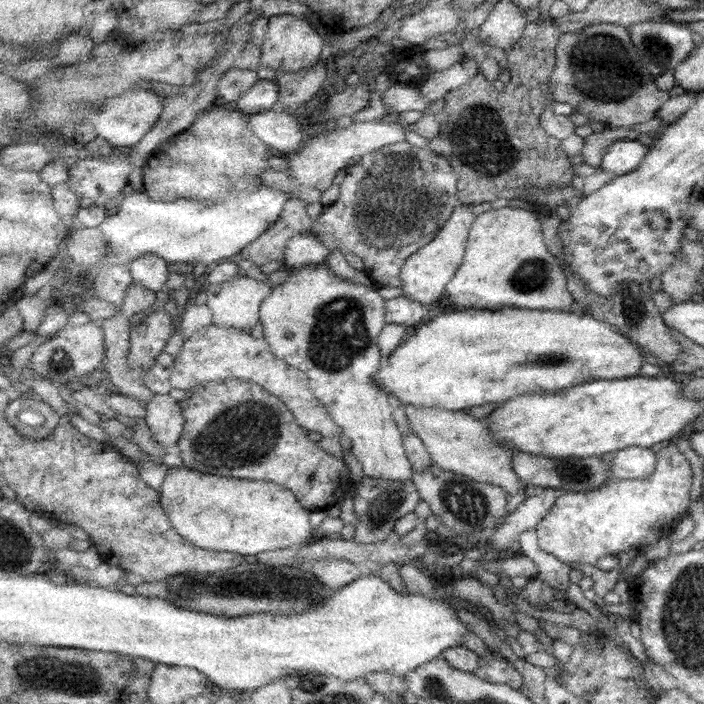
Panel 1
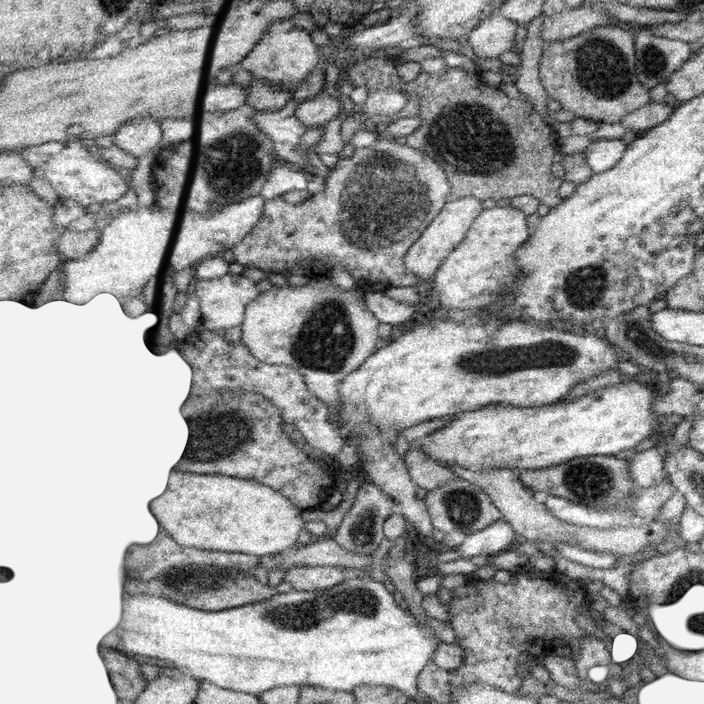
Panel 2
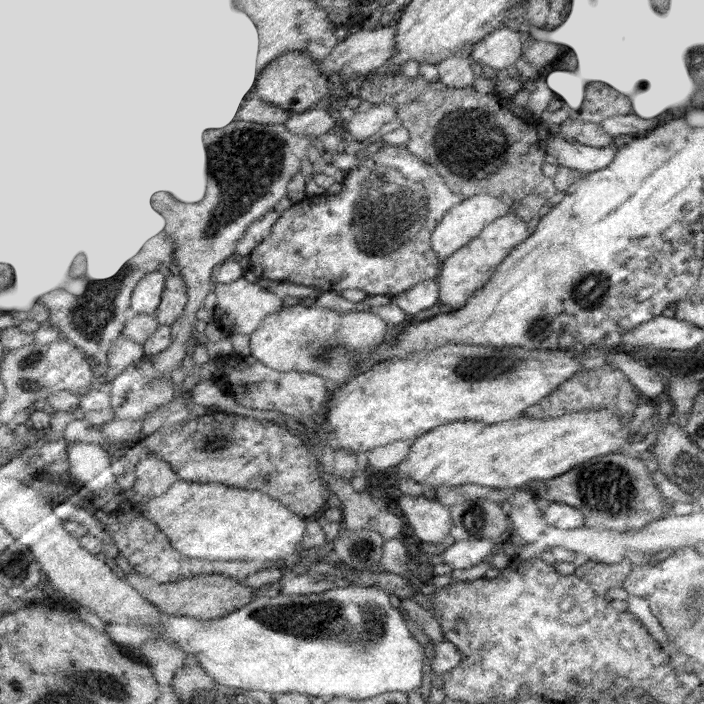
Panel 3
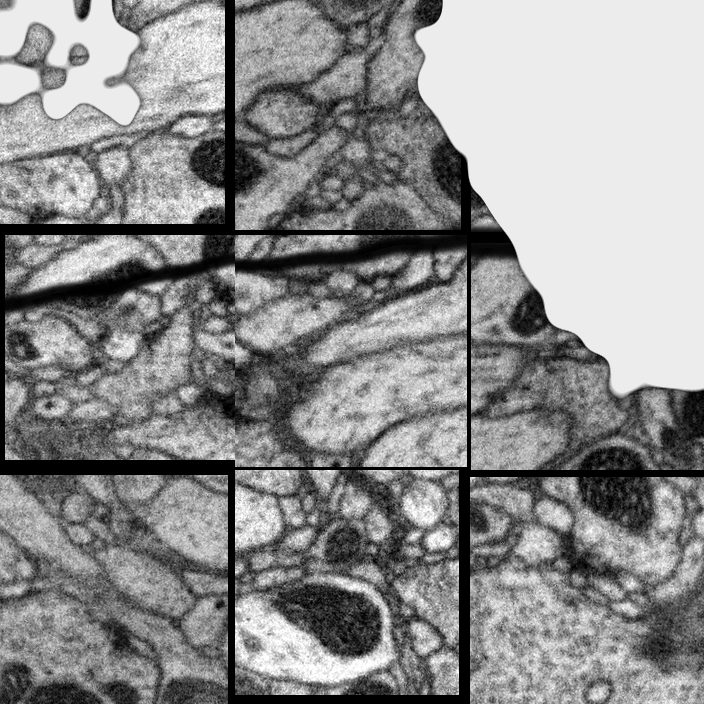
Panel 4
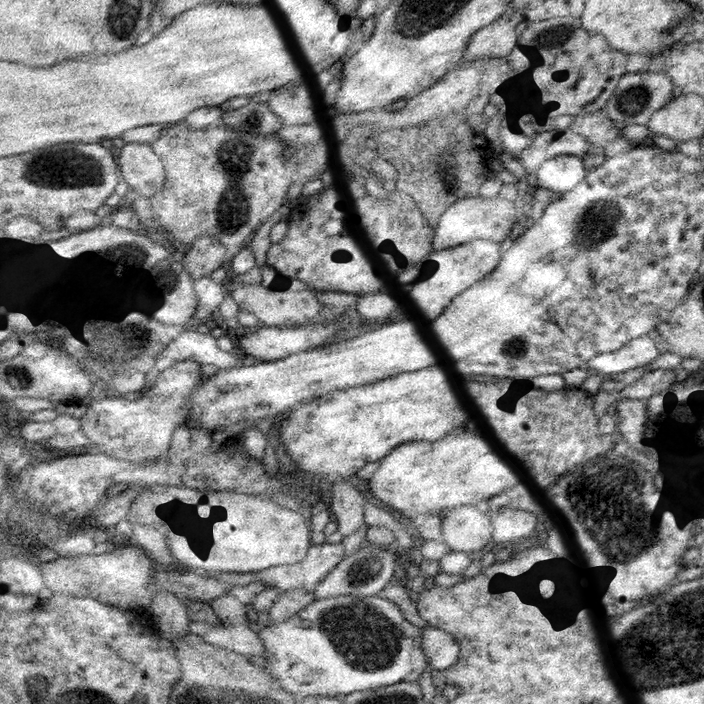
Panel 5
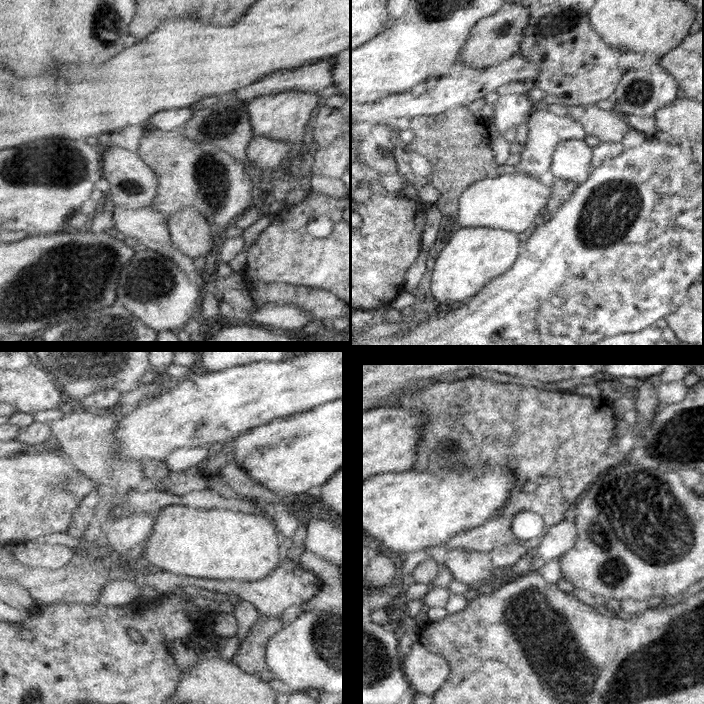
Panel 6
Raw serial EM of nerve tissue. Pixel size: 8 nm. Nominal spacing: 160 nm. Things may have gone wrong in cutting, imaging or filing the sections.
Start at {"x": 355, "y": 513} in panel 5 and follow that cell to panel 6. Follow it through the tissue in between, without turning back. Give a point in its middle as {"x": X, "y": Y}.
{"x": 323, "y": 539}

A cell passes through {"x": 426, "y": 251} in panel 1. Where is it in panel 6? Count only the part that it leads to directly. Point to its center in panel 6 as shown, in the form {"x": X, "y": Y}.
{"x": 514, "y": 202}

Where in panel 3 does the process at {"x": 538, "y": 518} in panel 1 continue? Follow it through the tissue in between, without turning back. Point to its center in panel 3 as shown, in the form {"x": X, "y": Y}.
{"x": 461, "y": 555}

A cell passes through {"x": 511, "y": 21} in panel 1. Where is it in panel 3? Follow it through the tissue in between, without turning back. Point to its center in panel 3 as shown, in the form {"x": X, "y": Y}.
{"x": 502, "y": 51}

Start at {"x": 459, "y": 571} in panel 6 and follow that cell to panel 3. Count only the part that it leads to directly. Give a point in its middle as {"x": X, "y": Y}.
{"x": 431, "y": 520}

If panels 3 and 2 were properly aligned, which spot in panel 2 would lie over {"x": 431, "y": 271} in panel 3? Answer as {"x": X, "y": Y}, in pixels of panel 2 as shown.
{"x": 422, "y": 268}

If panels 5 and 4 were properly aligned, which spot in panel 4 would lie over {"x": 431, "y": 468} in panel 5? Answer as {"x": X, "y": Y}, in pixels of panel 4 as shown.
{"x": 407, "y": 458}

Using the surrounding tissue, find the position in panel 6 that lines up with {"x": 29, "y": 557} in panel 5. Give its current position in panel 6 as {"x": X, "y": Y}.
{"x": 14, "y": 558}

